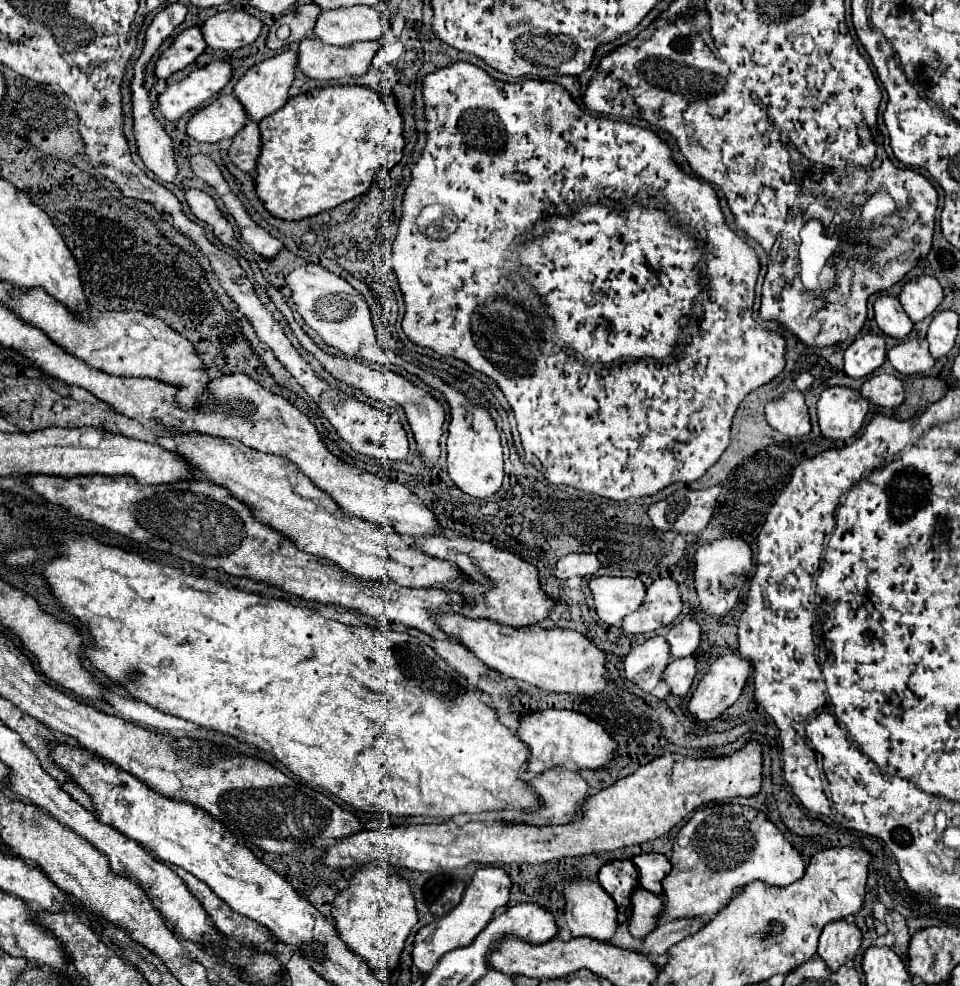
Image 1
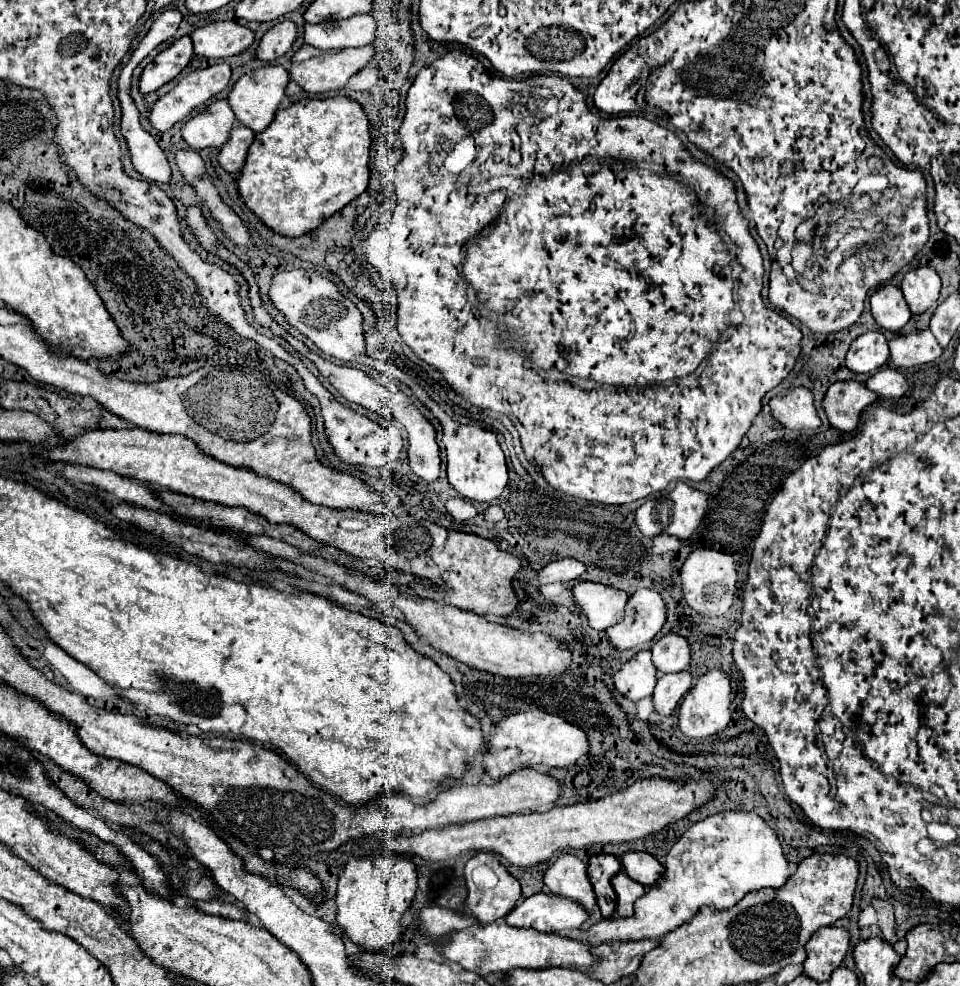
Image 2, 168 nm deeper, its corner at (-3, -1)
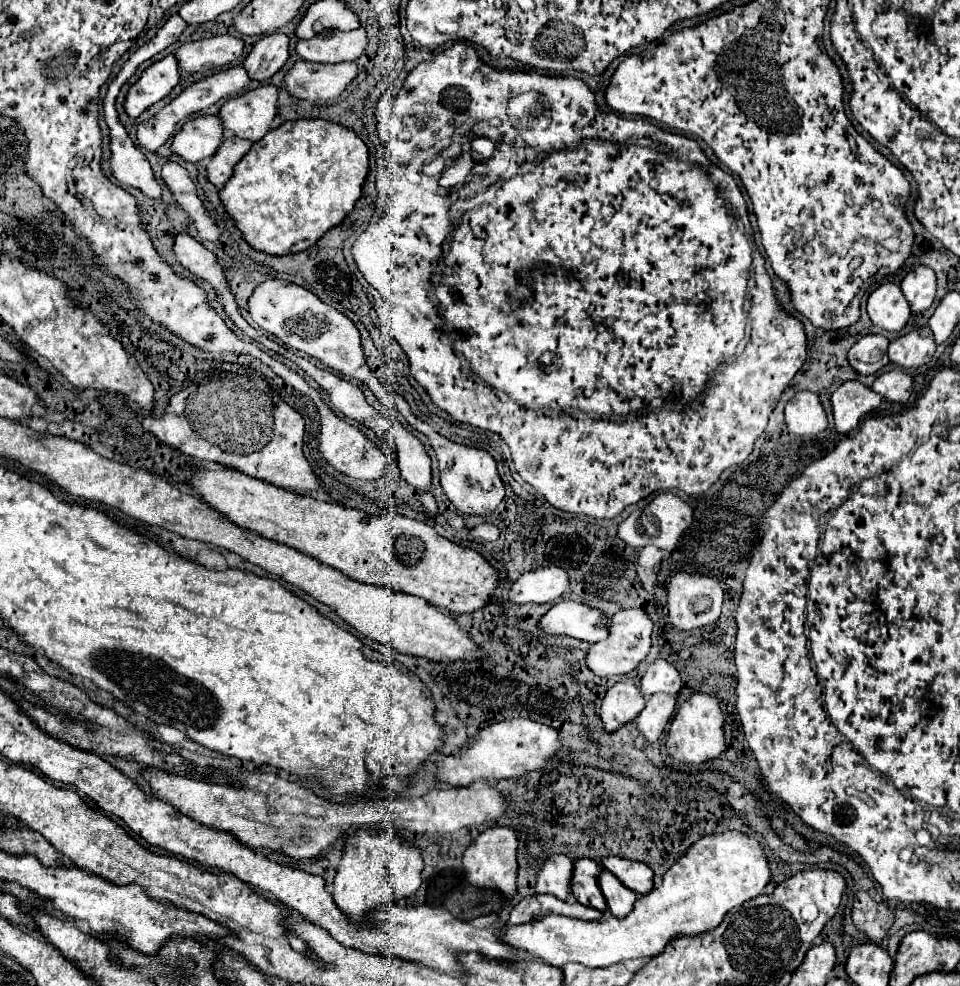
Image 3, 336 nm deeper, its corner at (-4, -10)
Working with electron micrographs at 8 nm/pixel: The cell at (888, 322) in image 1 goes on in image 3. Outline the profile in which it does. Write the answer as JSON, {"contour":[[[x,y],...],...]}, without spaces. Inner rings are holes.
{"contour":[[[885,282],[869,294],[867,314],[875,326],[889,332],[899,332],[905,328],[911,316],[911,308],[901,288],[893,282]]]}

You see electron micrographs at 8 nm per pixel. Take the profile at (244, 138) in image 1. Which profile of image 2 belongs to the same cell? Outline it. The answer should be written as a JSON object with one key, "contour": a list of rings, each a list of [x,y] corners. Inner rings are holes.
{"contour":[[[240,125],[230,131],[230,139],[224,143],[224,147],[218,155],[218,161],[224,167],[224,171],[238,175],[238,171],[246,163],[246,155],[248,155],[252,141],[254,141],[254,133],[250,127]]]}

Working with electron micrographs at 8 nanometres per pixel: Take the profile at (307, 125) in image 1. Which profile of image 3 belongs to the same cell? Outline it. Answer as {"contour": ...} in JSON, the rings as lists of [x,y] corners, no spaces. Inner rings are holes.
{"contour":[[[325,120],[283,122],[279,128],[253,144],[253,148],[235,166],[229,182],[219,190],[225,212],[233,218],[243,240],[257,252],[283,256],[297,254],[313,246],[329,228],[337,226],[361,196],[361,188],[369,170],[369,154],[363,140],[339,124]]]}

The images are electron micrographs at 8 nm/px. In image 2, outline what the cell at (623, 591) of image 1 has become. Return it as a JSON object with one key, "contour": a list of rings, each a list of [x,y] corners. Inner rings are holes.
{"contour":[[[582,581],[574,587],[574,601],[588,617],[588,625],[598,631],[604,631],[624,619],[628,599],[628,593],[602,583]]]}

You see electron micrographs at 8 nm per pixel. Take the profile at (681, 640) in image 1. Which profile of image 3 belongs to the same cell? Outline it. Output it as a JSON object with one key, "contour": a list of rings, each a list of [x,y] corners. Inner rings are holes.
{"contour":[[[657,658],[645,672],[645,676],[641,678],[639,682],[639,688],[641,688],[641,694],[645,698],[657,694],[657,692],[665,692],[665,694],[677,694],[681,690],[683,682],[681,682],[681,676],[679,672],[667,662],[667,660],[661,660]]]}

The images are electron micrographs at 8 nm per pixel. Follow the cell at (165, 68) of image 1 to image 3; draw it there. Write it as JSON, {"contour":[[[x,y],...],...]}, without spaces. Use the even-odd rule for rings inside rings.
{"contour":[[[165,56],[163,60],[151,64],[143,70],[141,78],[129,88],[125,98],[125,112],[129,118],[141,116],[151,104],[165,98],[173,86],[179,82],[179,66],[175,56]]]}

